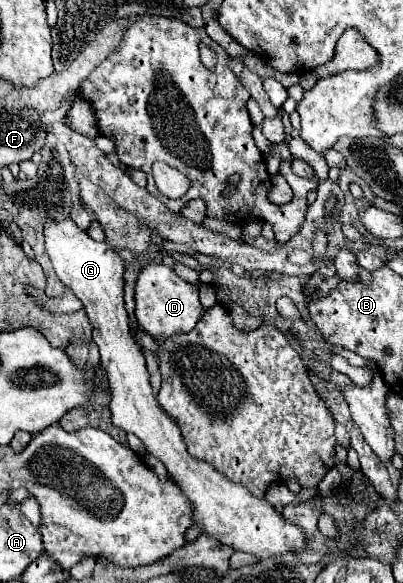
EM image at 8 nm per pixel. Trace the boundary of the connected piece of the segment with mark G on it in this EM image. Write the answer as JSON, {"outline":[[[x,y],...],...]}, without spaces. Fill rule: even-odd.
{"outline":[[[70,218],[46,220],[44,224],[46,254],[58,274],[58,278],[84,302],[84,310],[94,326],[92,340],[100,348],[100,366],[106,370],[112,388],[112,424],[124,432],[138,436],[152,456],[156,456],[168,470],[172,482],[186,494],[192,504],[192,520],[202,528],[202,534],[214,536],[218,542],[254,554],[258,558],[270,558],[274,554],[292,552],[304,548],[304,534],[294,524],[288,524],[280,512],[276,512],[264,498],[250,496],[248,490],[230,482],[218,474],[210,464],[192,458],[182,442],[176,422],[158,406],[152,392],[146,360],[130,338],[128,314],[124,312],[124,262],[118,258],[108,242],[92,240]]]}

